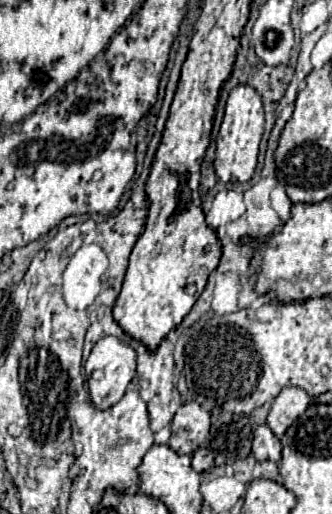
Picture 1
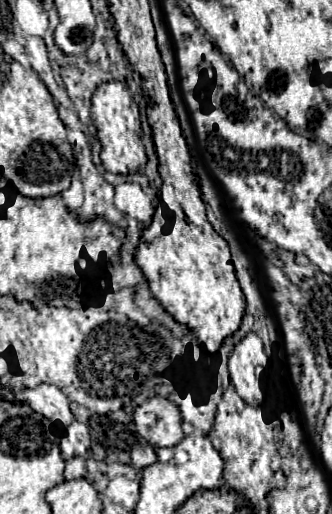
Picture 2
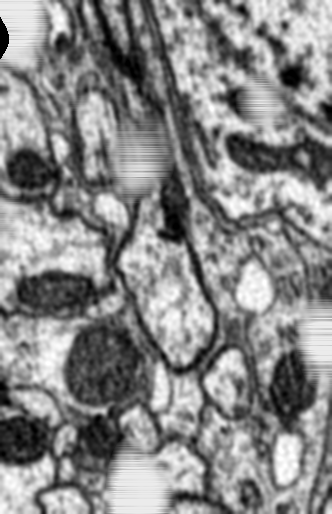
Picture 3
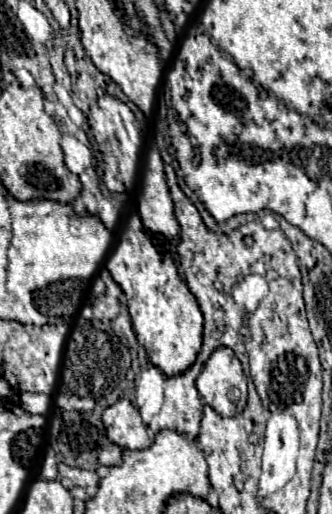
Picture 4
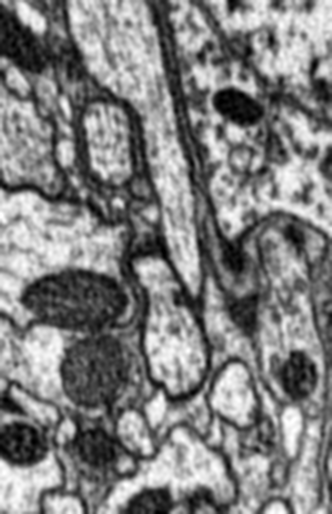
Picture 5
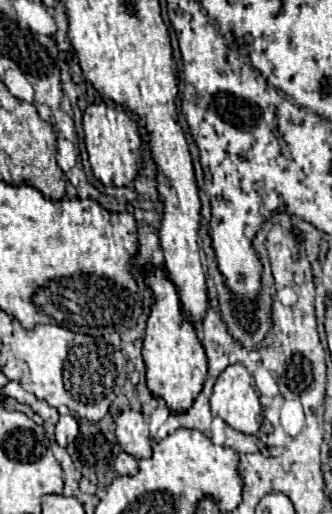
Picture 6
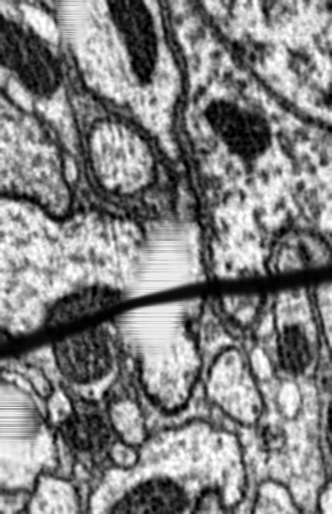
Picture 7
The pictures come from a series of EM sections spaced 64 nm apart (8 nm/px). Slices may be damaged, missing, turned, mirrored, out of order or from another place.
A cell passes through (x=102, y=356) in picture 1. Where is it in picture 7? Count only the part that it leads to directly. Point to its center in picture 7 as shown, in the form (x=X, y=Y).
(x=231, y=384)

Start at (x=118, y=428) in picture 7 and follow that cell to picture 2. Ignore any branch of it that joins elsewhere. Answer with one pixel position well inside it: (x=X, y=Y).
(x=157, y=419)

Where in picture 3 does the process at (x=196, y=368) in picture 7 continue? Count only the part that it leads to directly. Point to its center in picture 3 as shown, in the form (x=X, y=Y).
(x=160, y=272)

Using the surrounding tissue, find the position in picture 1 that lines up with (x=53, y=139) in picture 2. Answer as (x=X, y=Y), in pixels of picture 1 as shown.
(x=294, y=144)

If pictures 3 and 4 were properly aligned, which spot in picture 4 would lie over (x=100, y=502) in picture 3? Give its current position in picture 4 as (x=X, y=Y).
(x=84, y=495)

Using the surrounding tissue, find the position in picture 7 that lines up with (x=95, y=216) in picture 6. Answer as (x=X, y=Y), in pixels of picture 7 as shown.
(x=98, y=227)

